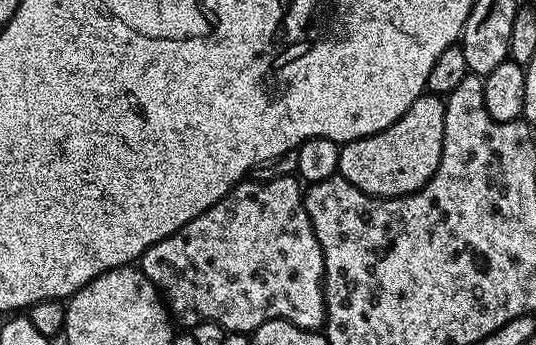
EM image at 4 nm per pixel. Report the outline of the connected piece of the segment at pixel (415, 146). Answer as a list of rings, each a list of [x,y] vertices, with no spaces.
[[[424,94],[393,122],[385,130],[381,130],[372,136],[366,136],[360,140],[351,140],[342,145],[339,150],[339,171],[338,175],[344,176],[357,190],[361,190],[370,196],[408,196],[410,192],[418,192],[425,187],[433,178],[437,166],[441,162],[443,153],[443,139],[445,138],[445,100],[442,96]]]

